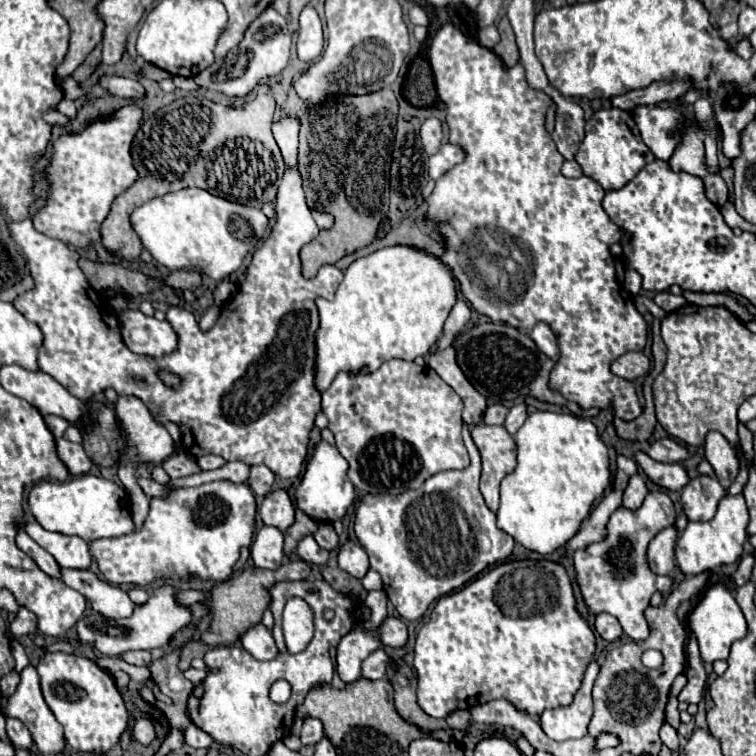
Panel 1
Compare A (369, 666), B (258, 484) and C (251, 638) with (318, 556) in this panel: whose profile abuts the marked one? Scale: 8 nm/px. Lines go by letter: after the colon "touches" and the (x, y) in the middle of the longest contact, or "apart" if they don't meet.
A: apart
B: apart
C: apart

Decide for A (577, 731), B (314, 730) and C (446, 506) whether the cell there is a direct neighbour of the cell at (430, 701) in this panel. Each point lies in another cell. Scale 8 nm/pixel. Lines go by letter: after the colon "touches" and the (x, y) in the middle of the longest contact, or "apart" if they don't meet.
A: touches (574, 694)
B: apart
C: touches (473, 579)

